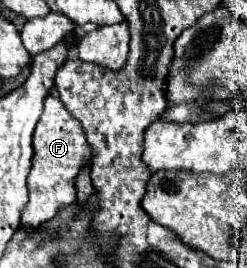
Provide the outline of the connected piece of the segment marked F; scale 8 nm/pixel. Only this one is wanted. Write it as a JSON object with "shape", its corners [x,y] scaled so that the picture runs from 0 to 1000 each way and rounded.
{"shape":[[[194,354],[178,377],[170,437],[138,481],[138,623],[113,653],[113,720],[121,750],[89,787],[89,840],[162,847],[202,825],[243,772],[308,750],[300,668],[340,608],[364,608],[372,563],[348,534],[348,504],[332,459],[300,444],[235,362]]]}

